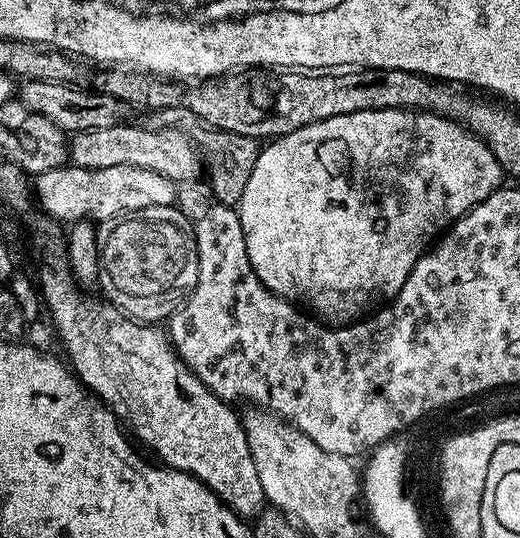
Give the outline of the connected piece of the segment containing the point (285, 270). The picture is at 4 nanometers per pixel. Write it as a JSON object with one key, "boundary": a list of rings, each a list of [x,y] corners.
{"boundary":[[[368,109],[347,115],[335,115],[331,119],[311,123],[294,133],[270,140],[257,156],[257,162],[247,179],[247,187],[243,187],[239,202],[241,226],[247,243],[247,259],[257,278],[275,295],[312,311],[322,322],[334,327],[347,325],[392,301],[403,287],[403,283],[407,283],[407,275],[411,275],[422,253],[426,252],[454,221],[458,221],[463,214],[502,188],[501,177],[503,178],[502,167],[487,147],[487,143],[483,143],[481,138],[476,137],[470,129],[457,121],[416,109]]]}

